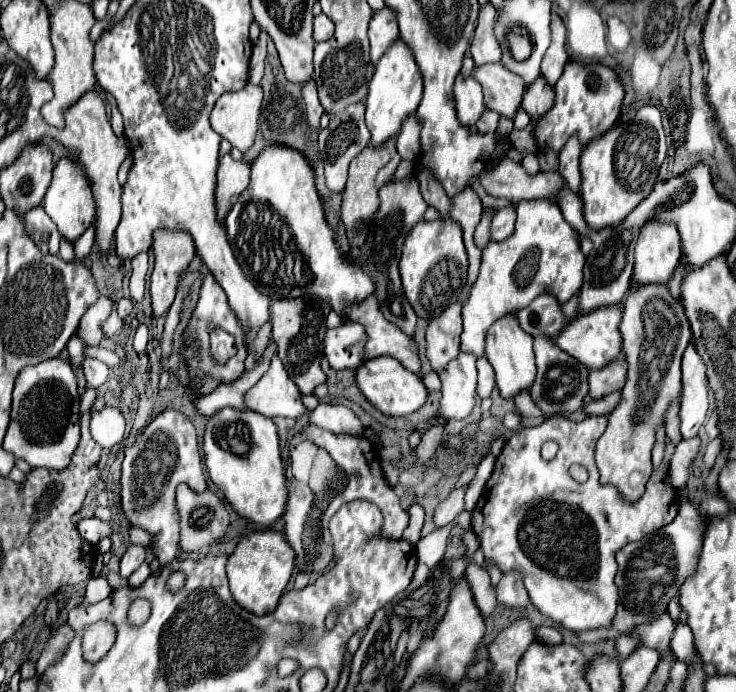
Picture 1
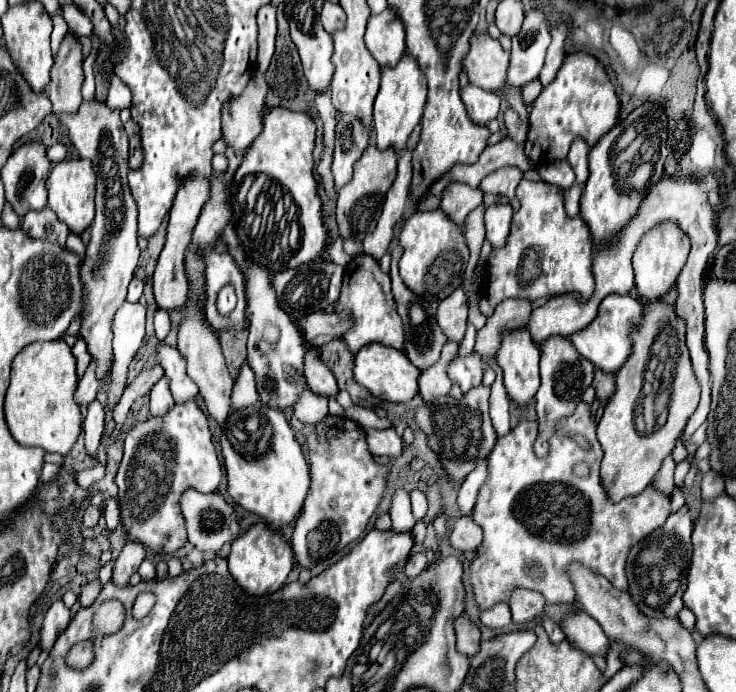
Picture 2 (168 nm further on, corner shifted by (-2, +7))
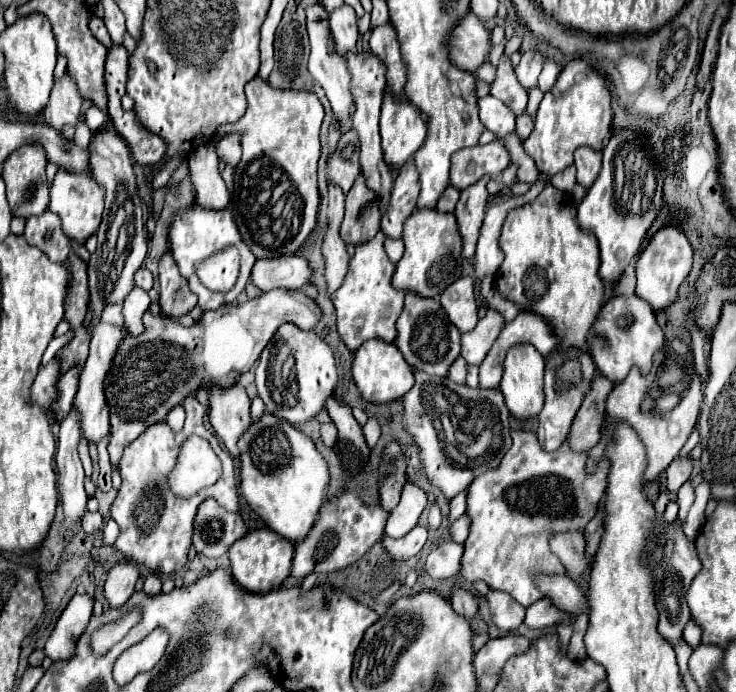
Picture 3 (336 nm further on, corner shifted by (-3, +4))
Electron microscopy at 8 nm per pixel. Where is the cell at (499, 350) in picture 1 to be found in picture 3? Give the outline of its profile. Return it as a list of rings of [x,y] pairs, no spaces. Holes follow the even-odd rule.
[[[515,345],[509,349],[505,365],[503,365],[503,379],[501,379],[501,393],[505,397],[505,405],[517,419],[531,419],[537,417],[543,409],[545,395],[543,395],[543,371],[545,371],[545,357],[537,353],[533,345]]]

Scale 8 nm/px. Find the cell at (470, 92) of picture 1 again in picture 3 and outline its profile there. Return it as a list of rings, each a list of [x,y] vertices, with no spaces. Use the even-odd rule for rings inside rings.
[[[487,95],[479,99],[479,115],[483,125],[503,139],[509,133],[515,133],[515,113],[497,97]]]

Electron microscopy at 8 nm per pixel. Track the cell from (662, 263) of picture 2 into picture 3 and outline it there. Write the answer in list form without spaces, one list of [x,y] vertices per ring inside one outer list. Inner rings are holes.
[[[673,225],[659,229],[651,239],[649,245],[643,249],[639,259],[635,261],[637,271],[637,289],[635,293],[647,301],[655,311],[667,309],[677,299],[677,289],[689,275],[693,265],[693,247],[687,241],[685,233]]]

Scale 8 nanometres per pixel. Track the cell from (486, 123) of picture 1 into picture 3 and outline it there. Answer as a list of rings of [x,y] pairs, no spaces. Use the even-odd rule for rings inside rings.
[[[527,113],[517,117],[517,135],[519,135],[519,139],[525,141],[531,135],[531,131],[533,131],[533,119]]]

